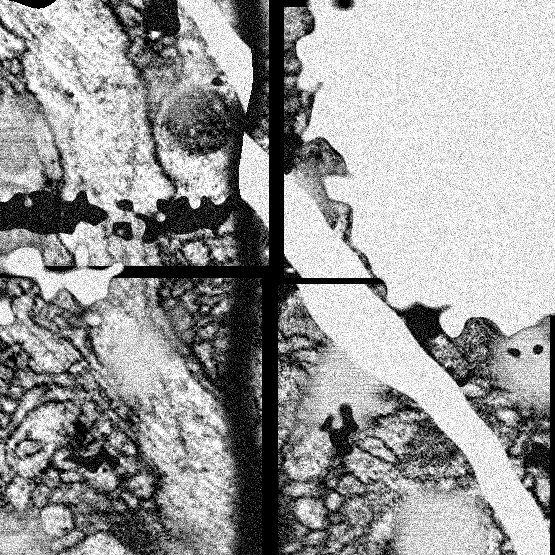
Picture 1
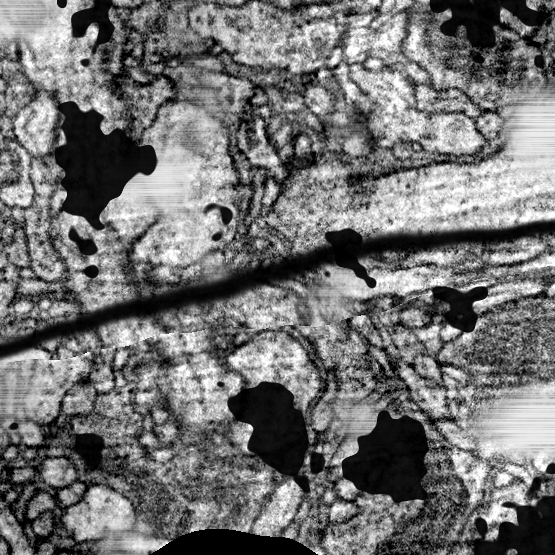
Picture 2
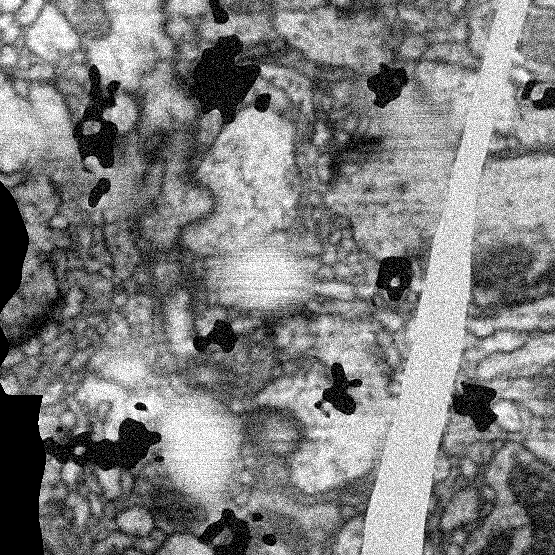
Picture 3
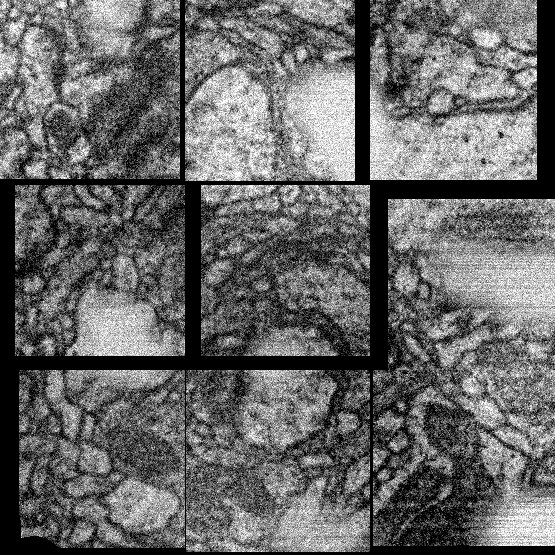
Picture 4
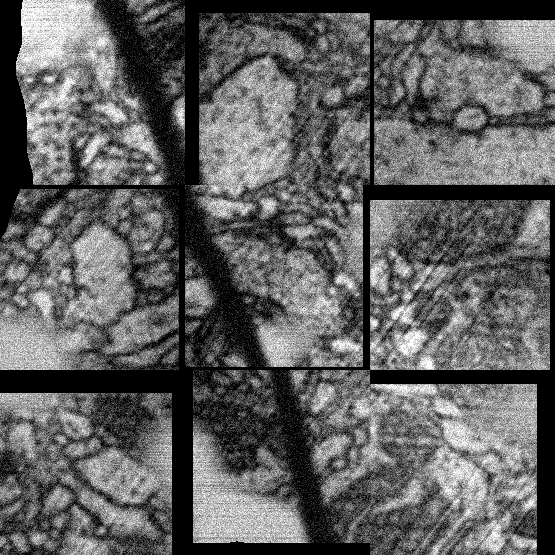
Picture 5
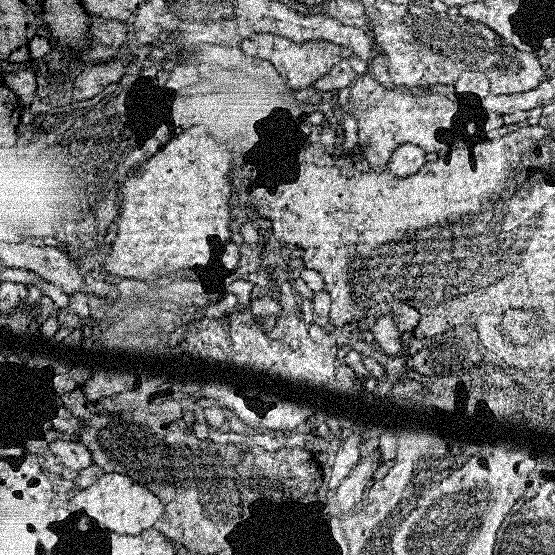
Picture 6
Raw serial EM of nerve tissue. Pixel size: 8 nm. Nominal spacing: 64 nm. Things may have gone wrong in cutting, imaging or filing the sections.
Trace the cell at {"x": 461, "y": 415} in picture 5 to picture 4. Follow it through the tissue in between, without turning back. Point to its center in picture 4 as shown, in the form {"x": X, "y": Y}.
{"x": 471, "y": 387}

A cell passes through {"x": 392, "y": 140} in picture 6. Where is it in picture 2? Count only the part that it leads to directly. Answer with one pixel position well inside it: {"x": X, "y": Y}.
{"x": 394, "y": 117}

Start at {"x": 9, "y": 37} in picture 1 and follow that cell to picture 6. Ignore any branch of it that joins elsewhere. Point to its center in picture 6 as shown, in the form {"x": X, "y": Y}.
{"x": 12, "y": 24}

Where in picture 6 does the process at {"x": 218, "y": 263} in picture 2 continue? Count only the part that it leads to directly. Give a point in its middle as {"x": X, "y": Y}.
{"x": 228, "y": 259}

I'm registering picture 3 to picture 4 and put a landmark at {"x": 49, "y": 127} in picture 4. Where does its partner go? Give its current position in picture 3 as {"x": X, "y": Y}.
{"x": 68, "y": 181}

